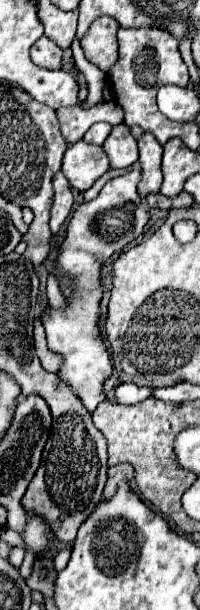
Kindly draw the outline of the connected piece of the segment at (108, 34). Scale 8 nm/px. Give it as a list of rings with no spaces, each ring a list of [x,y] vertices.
[[[103,16],[93,22],[89,32],[81,40],[81,48],[85,52],[85,58],[105,74],[115,66],[115,62],[119,58],[117,30],[119,30],[117,20]]]

